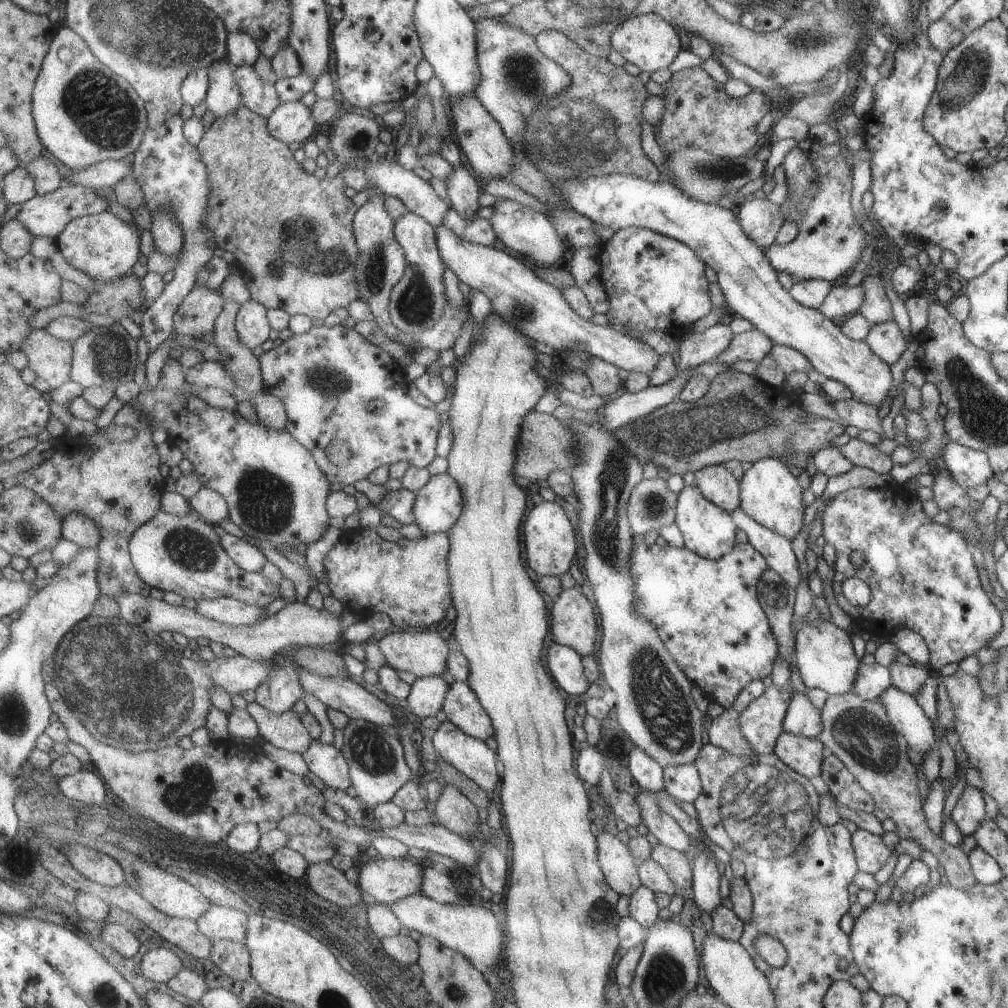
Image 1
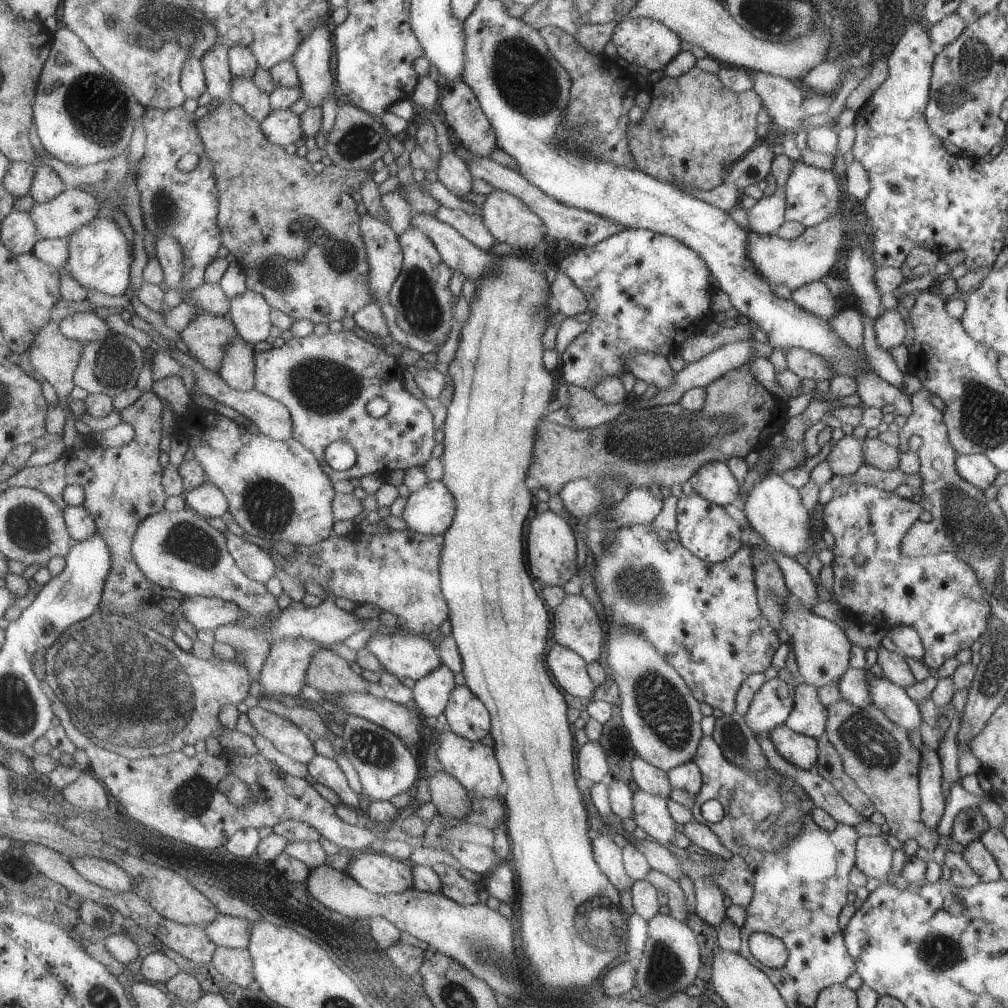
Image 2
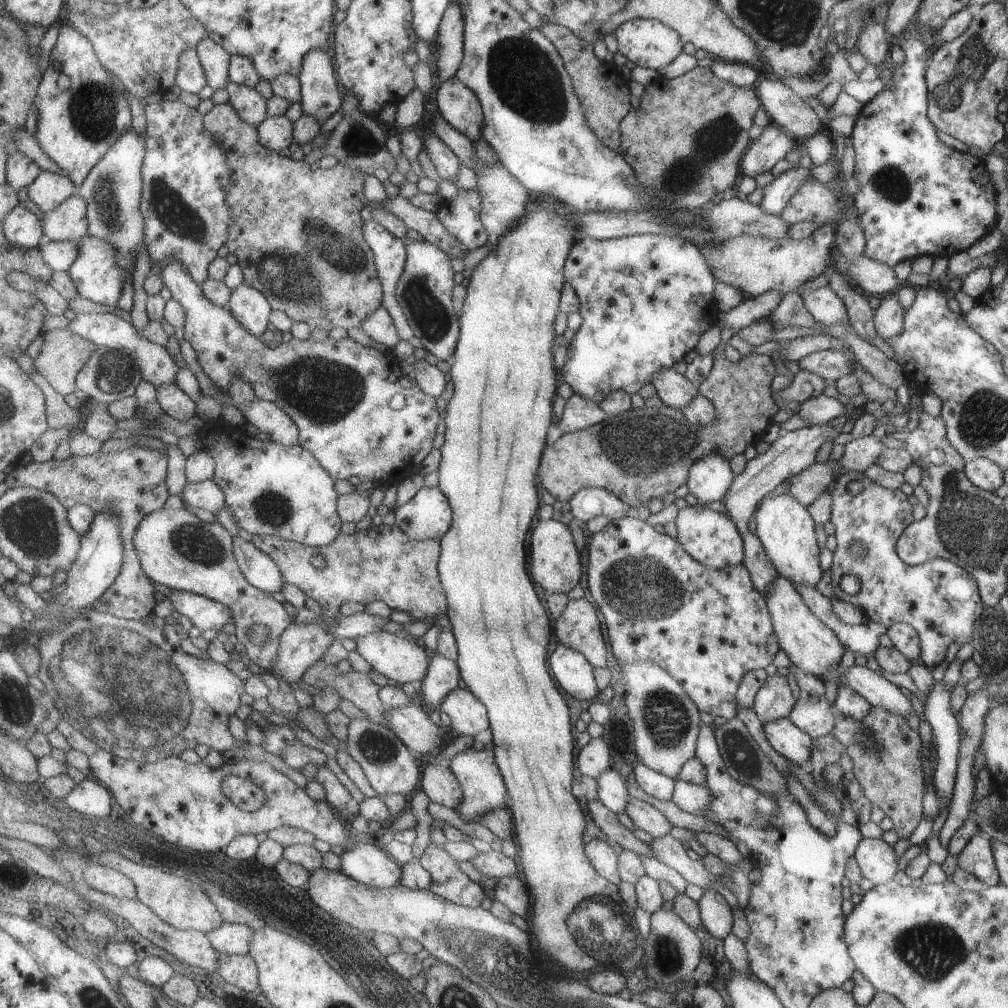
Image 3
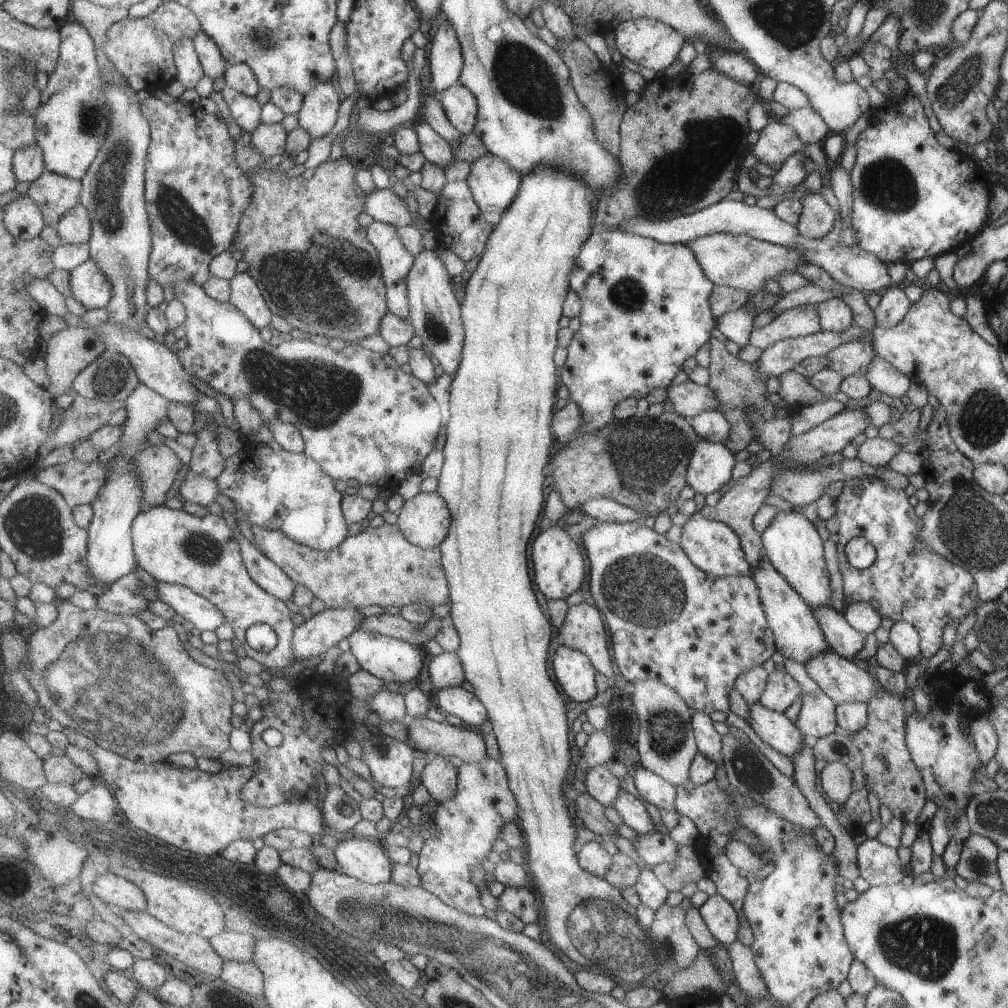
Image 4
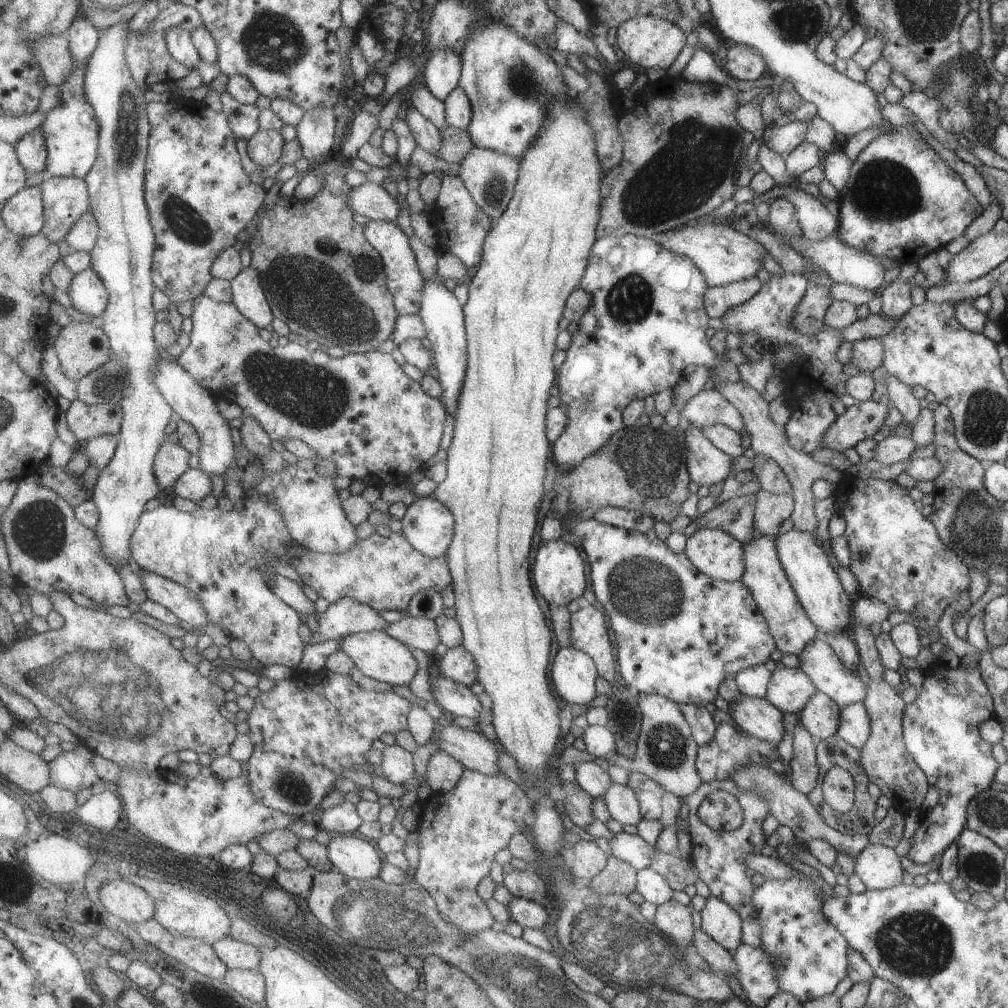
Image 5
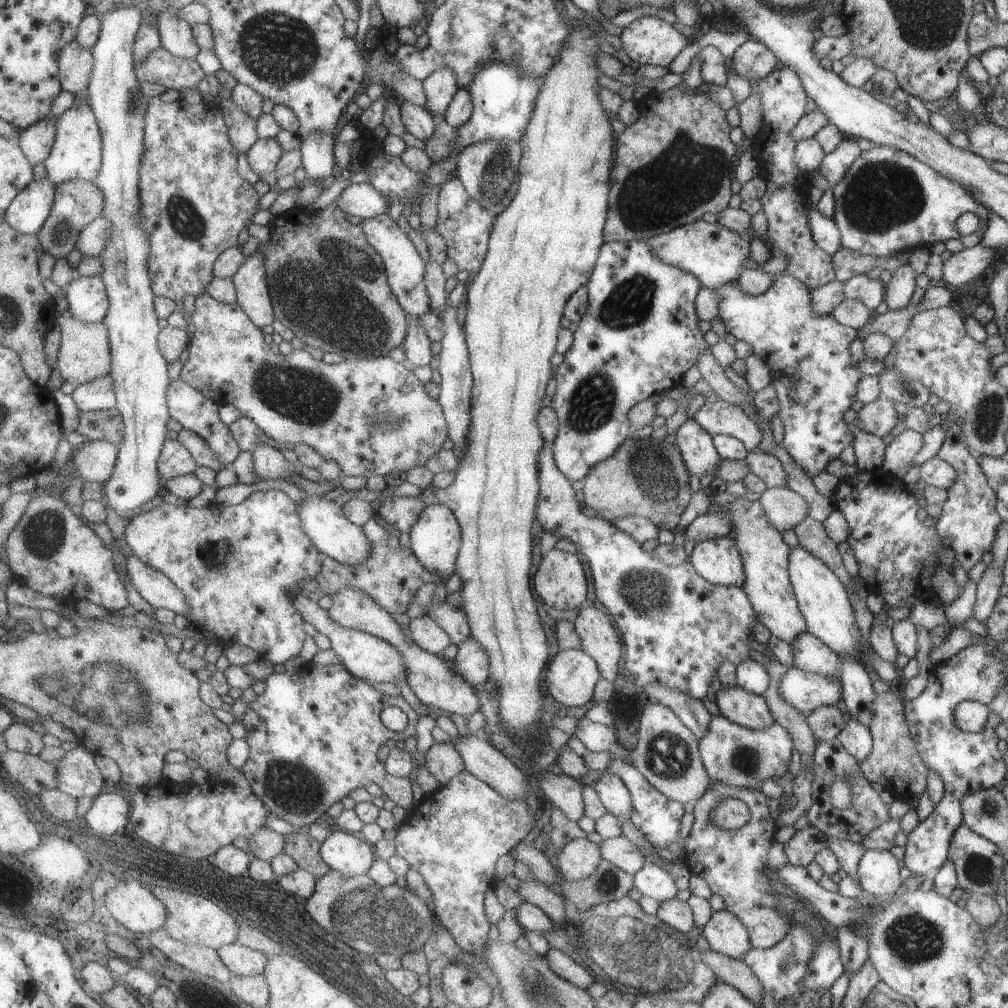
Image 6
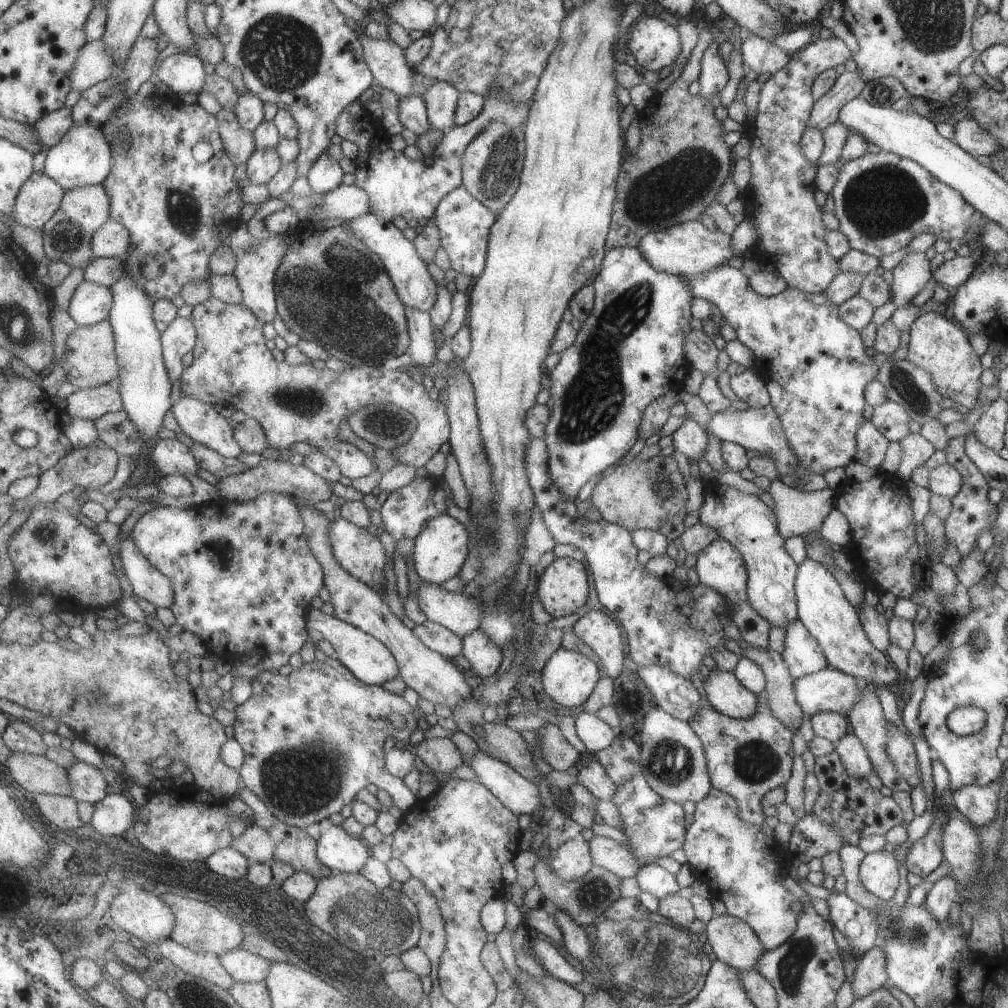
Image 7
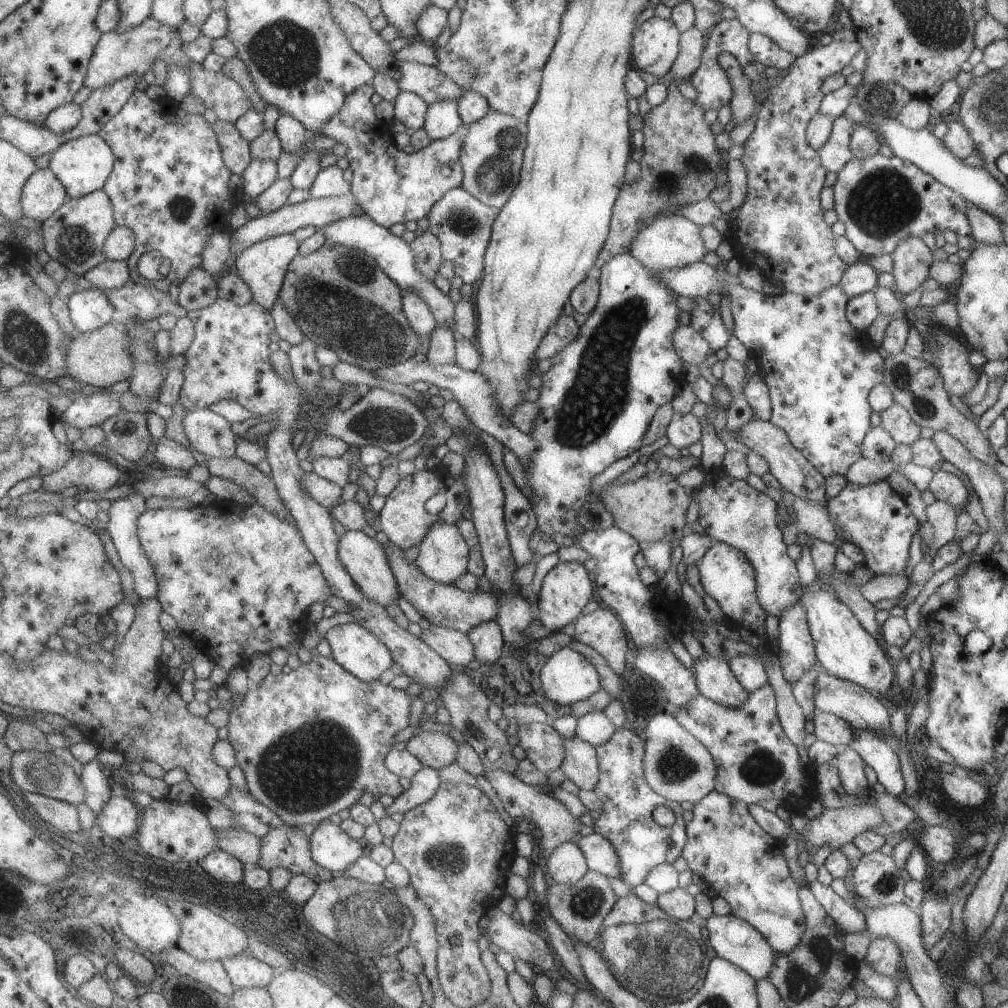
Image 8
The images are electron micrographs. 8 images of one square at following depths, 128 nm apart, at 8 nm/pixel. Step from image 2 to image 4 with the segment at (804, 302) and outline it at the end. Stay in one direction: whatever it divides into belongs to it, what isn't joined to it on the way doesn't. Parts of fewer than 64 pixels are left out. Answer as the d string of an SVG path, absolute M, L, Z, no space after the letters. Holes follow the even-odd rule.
M839 297L820 301L816 304L822 331L844 332L853 326L853 313L848 304Z

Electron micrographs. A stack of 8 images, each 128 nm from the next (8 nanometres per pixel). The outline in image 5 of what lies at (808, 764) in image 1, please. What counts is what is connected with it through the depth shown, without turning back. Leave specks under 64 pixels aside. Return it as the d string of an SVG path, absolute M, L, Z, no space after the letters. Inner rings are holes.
M738 696L736 702L729 704L732 720L744 733L777 746L786 733L784 714L768 703L766 698Z

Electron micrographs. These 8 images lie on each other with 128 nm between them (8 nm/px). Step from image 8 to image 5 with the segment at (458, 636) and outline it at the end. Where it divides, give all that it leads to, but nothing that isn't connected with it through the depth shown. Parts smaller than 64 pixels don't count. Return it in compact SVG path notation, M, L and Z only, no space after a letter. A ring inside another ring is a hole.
M404 616L400 622L387 626L386 632L410 648L421 649L433 659L438 646L443 644L437 620L430 618Z

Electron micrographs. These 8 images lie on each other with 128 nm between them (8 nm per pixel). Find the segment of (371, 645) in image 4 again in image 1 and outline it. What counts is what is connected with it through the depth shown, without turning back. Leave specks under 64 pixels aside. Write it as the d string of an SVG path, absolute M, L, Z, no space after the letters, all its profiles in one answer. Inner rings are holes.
M405 629L396 633L390 632L379 641L389 664L398 670L406 670L418 677L431 677L446 674L449 671L449 656L451 655L450 640L441 633L431 629Z

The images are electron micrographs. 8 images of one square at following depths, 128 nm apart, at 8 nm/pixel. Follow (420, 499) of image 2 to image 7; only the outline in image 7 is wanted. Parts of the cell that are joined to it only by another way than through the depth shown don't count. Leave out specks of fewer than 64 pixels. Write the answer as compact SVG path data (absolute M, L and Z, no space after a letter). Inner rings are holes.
M440 514L427 524L427 528L416 539L413 558L417 572L423 581L444 585L459 577L471 556L471 533L467 525L452 514Z

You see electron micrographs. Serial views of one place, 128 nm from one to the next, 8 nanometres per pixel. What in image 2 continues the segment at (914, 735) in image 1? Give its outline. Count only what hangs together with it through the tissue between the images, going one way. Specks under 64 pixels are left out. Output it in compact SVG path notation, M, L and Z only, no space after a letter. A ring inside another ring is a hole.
M870 675L867 680L871 703L876 705L885 715L908 732L919 729L923 721L918 703L914 702L905 688L894 684L891 680Z

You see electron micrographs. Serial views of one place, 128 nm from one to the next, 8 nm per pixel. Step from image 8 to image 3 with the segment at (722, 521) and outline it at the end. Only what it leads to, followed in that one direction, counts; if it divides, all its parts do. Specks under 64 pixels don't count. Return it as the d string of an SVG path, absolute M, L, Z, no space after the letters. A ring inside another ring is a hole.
M778 576L778 580L768 584L768 588L766 588L765 600L780 649L788 654L788 658L790 658L794 667L800 668L801 671L808 672L812 676L819 677L828 668L840 664L846 648L836 638L836 634L812 614L802 598L796 592L792 582L784 576Z

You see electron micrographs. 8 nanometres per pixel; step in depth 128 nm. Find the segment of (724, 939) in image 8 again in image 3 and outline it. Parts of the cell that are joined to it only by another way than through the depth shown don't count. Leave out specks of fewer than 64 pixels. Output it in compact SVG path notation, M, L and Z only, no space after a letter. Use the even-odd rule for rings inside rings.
M706 889L697 903L703 927L715 938L726 938L733 928L734 913L716 890Z

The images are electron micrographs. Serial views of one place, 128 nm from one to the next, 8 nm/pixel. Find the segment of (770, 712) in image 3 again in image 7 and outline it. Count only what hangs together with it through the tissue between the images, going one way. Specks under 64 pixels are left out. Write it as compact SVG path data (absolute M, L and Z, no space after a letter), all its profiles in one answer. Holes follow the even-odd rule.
M831 667L796 678L793 687L804 713L812 716L819 712L831 712L846 718L861 698L863 689L856 677Z

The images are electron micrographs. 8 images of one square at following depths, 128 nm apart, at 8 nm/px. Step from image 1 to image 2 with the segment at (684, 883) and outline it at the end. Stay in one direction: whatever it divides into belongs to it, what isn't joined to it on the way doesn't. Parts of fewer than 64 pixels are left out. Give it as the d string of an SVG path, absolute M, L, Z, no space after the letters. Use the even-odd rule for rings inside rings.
M637 839L633 840L633 845L647 858L652 870L660 871L675 881L684 876L676 855L660 843L652 842L652 839Z

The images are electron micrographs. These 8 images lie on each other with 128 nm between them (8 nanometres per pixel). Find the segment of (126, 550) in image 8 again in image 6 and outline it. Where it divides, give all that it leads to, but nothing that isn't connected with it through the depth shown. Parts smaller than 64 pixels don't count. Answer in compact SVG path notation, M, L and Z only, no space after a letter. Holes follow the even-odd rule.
M132 552L128 560L128 572L142 592L142 596L155 608L174 610L185 617L192 612L188 598L182 588L179 588L164 572L146 564L138 554Z

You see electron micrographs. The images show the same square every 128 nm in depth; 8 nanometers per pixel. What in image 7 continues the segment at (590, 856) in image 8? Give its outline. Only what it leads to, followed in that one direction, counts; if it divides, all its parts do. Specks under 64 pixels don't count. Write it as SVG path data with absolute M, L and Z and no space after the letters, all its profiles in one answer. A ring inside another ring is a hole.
M594 835L589 841L594 866L604 867L621 879L635 877L640 866L626 844L611 837Z

